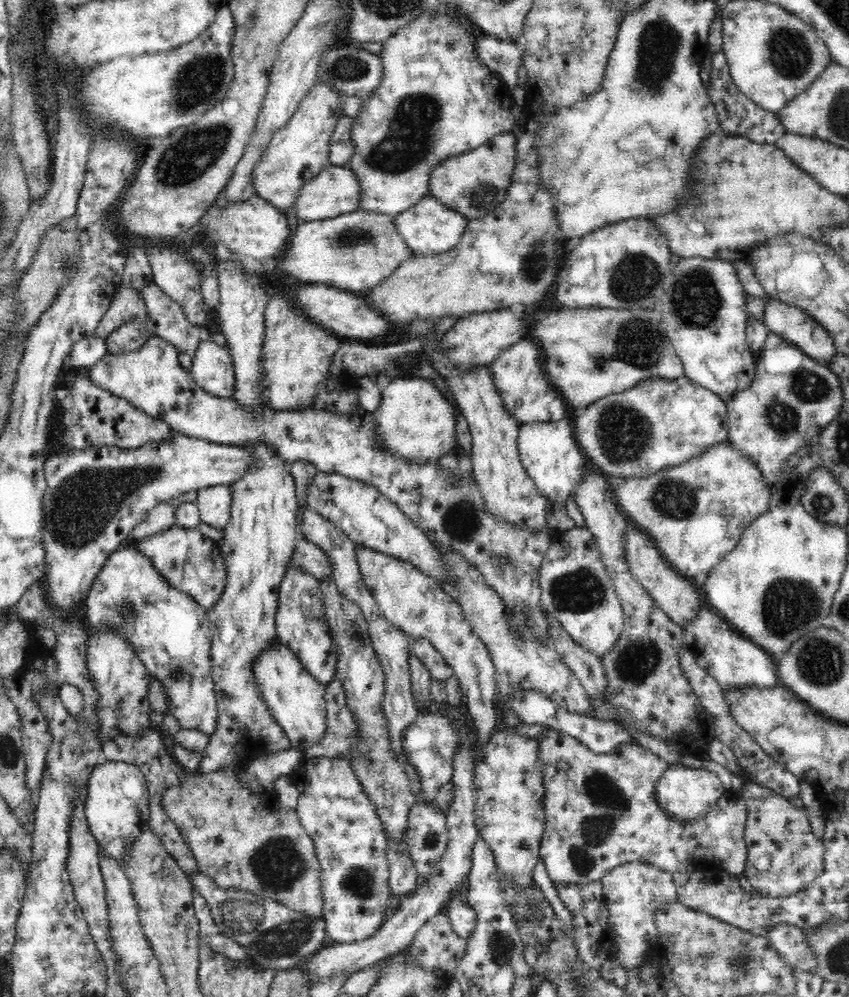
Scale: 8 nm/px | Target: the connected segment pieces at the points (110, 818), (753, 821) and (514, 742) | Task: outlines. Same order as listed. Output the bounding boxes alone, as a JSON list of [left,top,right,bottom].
[[85,759,149,864],[740,783,825,898],[474,729,545,888]]

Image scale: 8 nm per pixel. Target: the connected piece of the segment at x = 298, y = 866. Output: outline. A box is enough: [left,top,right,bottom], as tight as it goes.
[162,766,323,919]

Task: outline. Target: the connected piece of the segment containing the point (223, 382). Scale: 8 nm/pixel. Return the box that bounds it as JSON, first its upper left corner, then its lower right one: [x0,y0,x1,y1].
[190,340,235,398]

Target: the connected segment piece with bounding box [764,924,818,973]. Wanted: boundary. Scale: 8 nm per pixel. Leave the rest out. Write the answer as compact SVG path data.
M778 924L764 932L772 947L794 970L811 972L818 966L814 951L806 945L804 930L790 924Z

